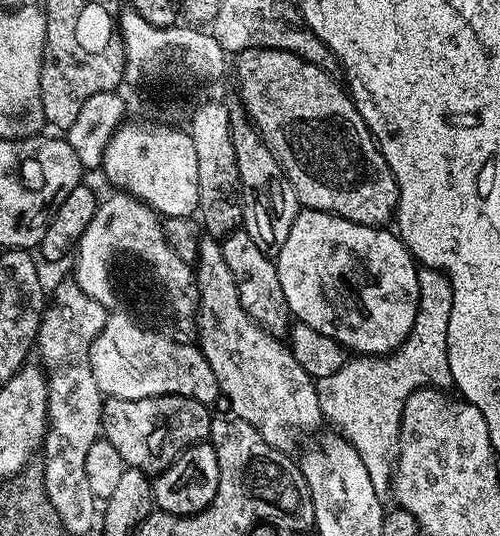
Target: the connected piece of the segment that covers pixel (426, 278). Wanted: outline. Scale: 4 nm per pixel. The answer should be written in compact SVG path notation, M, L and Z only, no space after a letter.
M418 268L417 278L419 279L419 303L417 304L417 314L415 315L415 323L411 327L411 331L407 335L405 342L401 344L392 353L384 355L353 355L343 363L343 367L339 367L339 371L335 371L332 375L316 378L317 394L319 395L319 407L321 408L322 418L330 421L332 428L340 433L345 440L351 443L351 447L355 447L355 451L359 451L359 459L363 461L363 467L367 467L367 475L371 477L371 487L375 489L377 494L385 495L390 492L391 482L393 480L393 466L397 464L397 444L399 443L399 435L401 434L401 416L403 415L403 407L407 403L407 399L417 389L426 387L445 387L450 384L449 364L447 363L447 323L451 320L451 299L453 292L449 286L449 279L439 269Z

